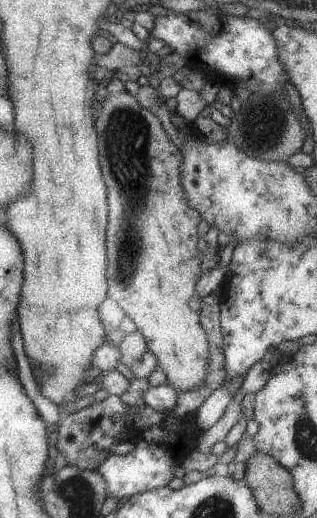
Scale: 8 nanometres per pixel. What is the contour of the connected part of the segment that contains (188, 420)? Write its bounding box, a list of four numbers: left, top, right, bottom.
[96,413,200,500]

